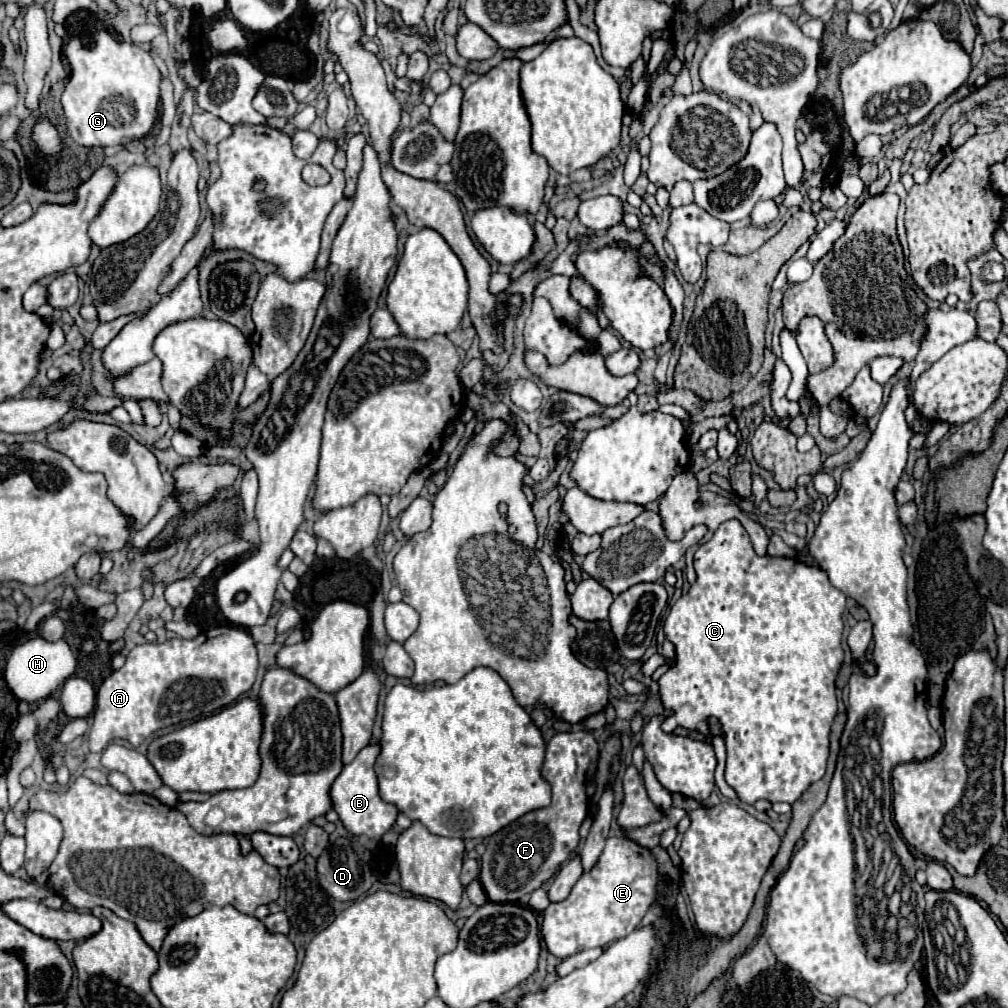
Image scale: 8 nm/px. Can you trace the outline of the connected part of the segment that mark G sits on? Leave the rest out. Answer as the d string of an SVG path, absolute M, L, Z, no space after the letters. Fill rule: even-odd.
M90 16L84 18L80 26L86 34L72 34L64 50L72 74L62 94L62 108L72 140L82 146L104 148L124 146L132 140L144 138L158 116L158 66L146 48L130 42L116 42L108 32L92 30L94 20ZM130 72L134 72L134 80L130 78Z

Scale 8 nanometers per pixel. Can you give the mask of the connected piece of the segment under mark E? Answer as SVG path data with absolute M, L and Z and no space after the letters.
M616 836L616 838L608 838L606 846L598 858L598 862L594 864L592 870L584 872L578 882L574 884L570 896L562 902L552 902L546 910L544 910L544 920L542 920L542 938L544 944L548 946L548 950L564 960L580 950L586 948L596 948L596 946L608 946L614 940L620 940L624 936L628 936L644 918L644 914L648 912L650 904L656 900L658 894L658 862L652 856L652 852L640 844L636 844L634 840L626 838L626 836Z

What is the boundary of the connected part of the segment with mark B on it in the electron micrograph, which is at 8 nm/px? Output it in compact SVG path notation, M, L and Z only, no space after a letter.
M378 742L366 744L358 756L354 758L354 762L346 764L344 770L340 772L340 776L334 780L330 796L332 796L332 804L334 810L340 816L340 822L344 824L344 828L352 834L366 834L368 838L380 838L384 832L388 832L392 828L392 824L396 822L398 816L398 808L390 802L384 802L380 798L378 792L378 782L376 782L376 772L374 772L374 762L378 758Z

